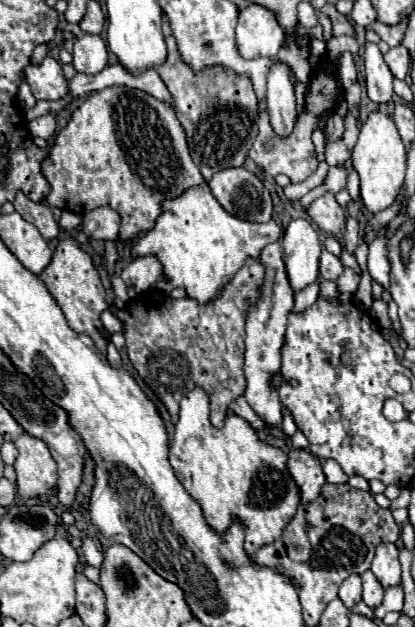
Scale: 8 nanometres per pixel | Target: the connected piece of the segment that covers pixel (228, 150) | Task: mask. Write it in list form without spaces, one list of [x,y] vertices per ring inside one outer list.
[[[166,18],[162,22],[162,30],[168,46],[168,58],[156,70],[172,94],[172,108],[184,126],[190,156],[208,182],[216,172],[224,168],[240,168],[244,164],[258,134],[258,100],[252,90],[252,82],[244,76],[234,76],[222,68],[208,68],[198,74],[192,72],[180,60],[176,40]]]

